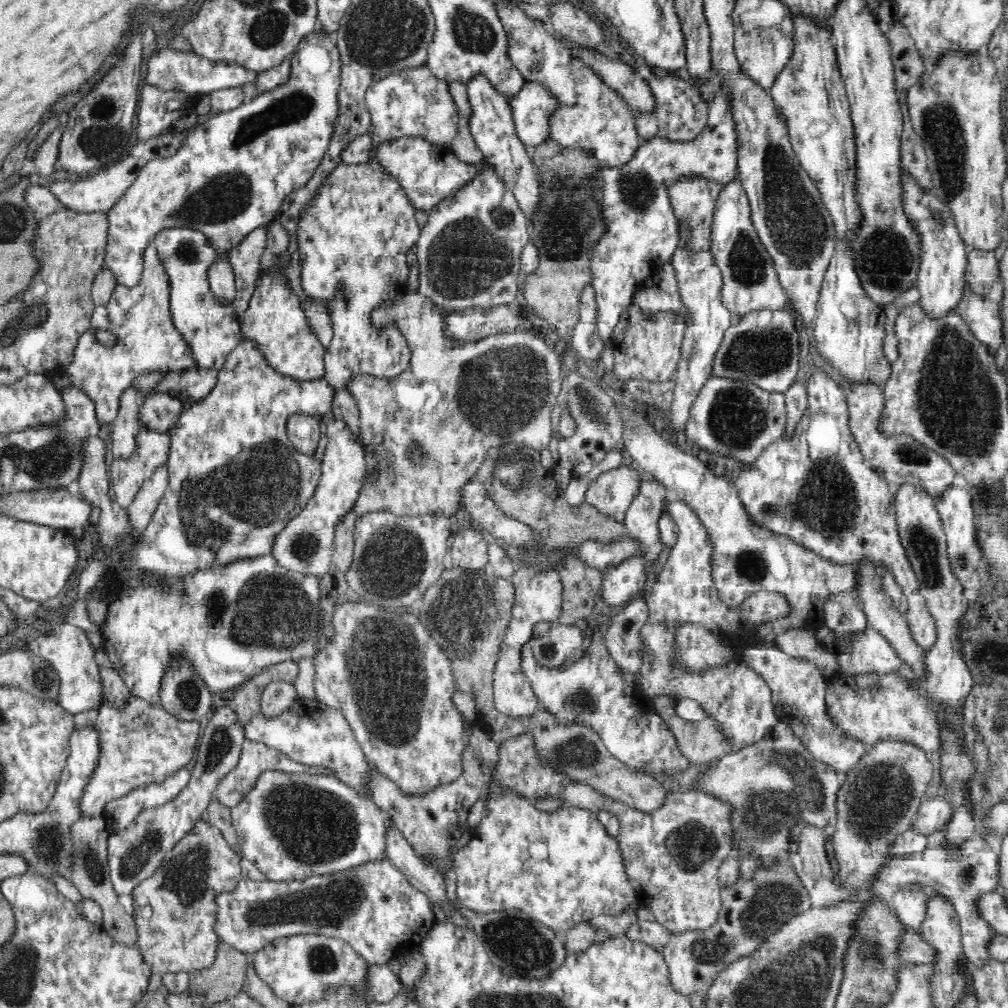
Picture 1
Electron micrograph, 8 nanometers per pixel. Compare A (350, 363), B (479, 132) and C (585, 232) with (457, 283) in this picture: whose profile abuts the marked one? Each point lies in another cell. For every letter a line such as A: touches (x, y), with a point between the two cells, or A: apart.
A: touches (417, 238)
B: touches (511, 192)
C: touches (528, 230)

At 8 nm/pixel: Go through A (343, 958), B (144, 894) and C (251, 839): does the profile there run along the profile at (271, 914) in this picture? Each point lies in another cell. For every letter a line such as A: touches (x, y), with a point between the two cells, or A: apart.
A: touches (321, 935)
B: touches (217, 909)
C: touches (293, 880)

